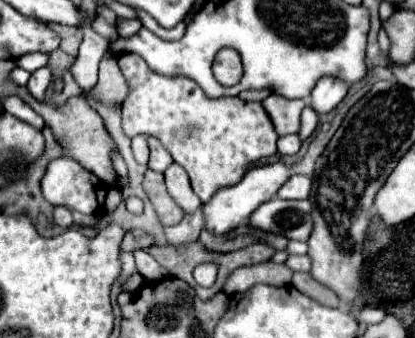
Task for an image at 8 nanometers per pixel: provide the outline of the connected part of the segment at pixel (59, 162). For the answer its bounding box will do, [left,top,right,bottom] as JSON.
[42,157,106,213]

